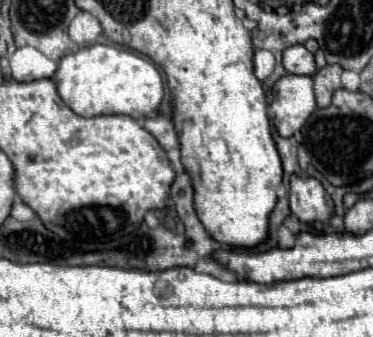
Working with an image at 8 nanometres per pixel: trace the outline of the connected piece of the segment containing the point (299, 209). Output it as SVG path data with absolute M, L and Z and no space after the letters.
M292 176L290 180L290 210L300 222L320 222L326 230L334 216L334 202L316 178Z

